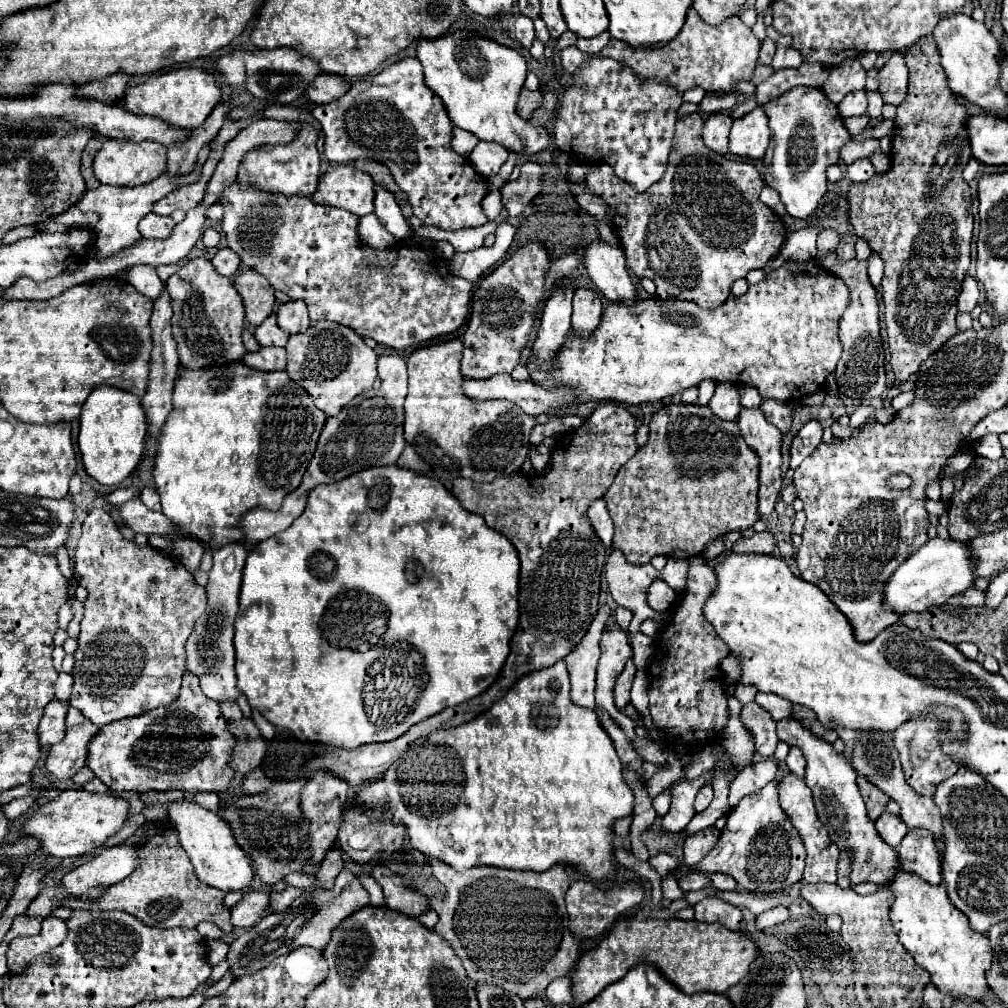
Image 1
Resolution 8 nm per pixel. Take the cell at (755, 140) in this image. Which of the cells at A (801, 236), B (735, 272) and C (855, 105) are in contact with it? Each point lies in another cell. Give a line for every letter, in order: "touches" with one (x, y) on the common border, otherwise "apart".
A: apart
B: touches (748, 160)
C: apart

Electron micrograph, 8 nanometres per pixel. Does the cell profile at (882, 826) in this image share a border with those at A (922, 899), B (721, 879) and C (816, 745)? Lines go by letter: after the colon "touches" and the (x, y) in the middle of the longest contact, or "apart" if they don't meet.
A: apart
B: apart
C: touches (882, 837)

